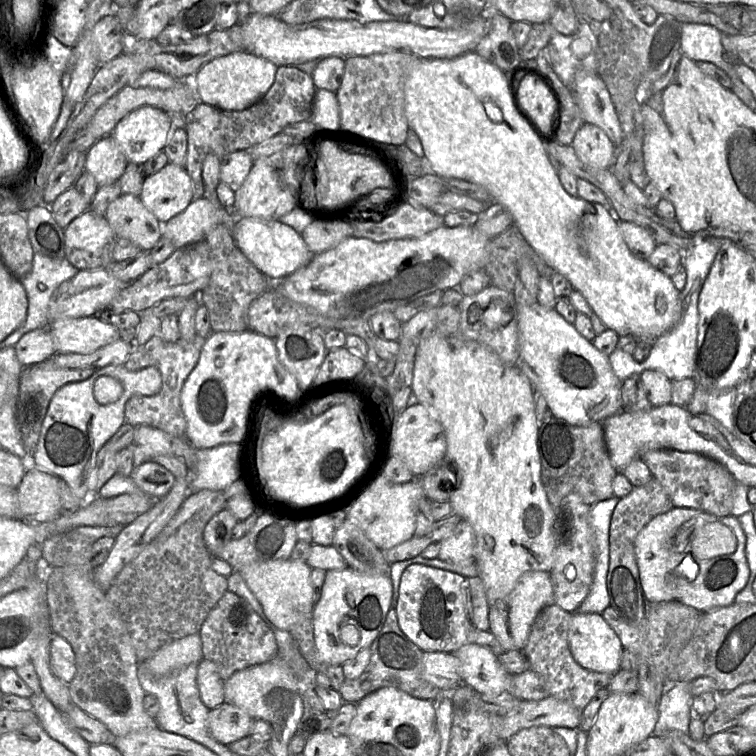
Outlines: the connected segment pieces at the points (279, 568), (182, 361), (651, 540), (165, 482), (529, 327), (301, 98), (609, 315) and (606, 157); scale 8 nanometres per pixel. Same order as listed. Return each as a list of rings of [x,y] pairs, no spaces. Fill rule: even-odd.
[[[266,560],[251,563],[236,570],[260,602],[265,615],[276,629],[290,629],[301,618],[310,615],[314,608],[314,590],[311,583],[312,568],[306,561]]]
[[[196,334],[195,341],[192,343],[180,339],[177,342],[170,343],[164,341],[159,335],[155,335],[143,346],[133,348],[124,364],[125,368],[133,372],[146,367],[155,367],[161,374],[162,386],[156,395],[134,395],[130,397],[125,405],[125,422],[134,427],[140,425],[152,426],[173,436],[185,438],[187,423],[181,408],[181,391],[199,360],[205,339]]]
[[[674,507],[654,517],[634,541],[639,578],[645,597],[649,602],[679,601],[702,613],[733,604],[736,595],[749,579],[745,544],[745,533],[738,518],[732,515],[719,517],[700,510]],[[712,523],[722,524],[732,530],[737,540],[733,553],[711,559],[699,559],[687,550],[676,551],[678,534],[686,538],[687,544],[695,529]]]
[[[152,460],[134,468],[130,477],[142,494],[155,500],[165,497],[175,483],[174,475]]]
[[[538,302],[516,305],[516,314],[519,356],[515,366],[543,394],[554,417],[584,426],[602,422],[622,410],[622,383],[613,373],[608,356],[598,351],[592,341],[582,337],[555,308],[547,309]]]
[[[280,66],[277,68],[275,80],[267,93],[247,109],[228,111],[200,102],[189,113],[180,115],[183,116],[182,126],[187,134],[185,169],[193,185],[194,198],[202,198],[205,195],[205,186],[202,179],[202,164],[207,154],[214,154],[220,159],[238,150],[249,151],[253,146],[282,133],[284,128],[289,124],[310,120],[316,90],[311,75],[295,66]]]
[[[470,51],[454,58],[416,58],[404,82],[404,112],[409,125],[419,136],[425,156],[430,161],[433,171],[443,179],[458,178],[479,184],[487,189],[494,201],[504,206],[512,215],[514,225],[519,229],[528,244],[539,254],[555,272],[565,276],[574,290],[580,292],[591,306],[593,312],[601,318],[606,328],[612,329],[620,337],[633,337],[638,343],[654,343],[658,338],[671,330],[680,320],[682,306],[680,291],[678,291],[671,278],[654,268],[646,260],[635,257],[624,242],[618,228],[618,221],[611,208],[601,204],[588,202],[580,197],[569,195],[563,188],[558,173],[551,164],[551,158],[542,143],[527,122],[515,110],[507,86],[507,76],[495,64],[487,61],[475,51]]]
[[[584,122],[572,142],[578,158],[586,165],[606,170],[614,164],[614,144],[598,126]]]

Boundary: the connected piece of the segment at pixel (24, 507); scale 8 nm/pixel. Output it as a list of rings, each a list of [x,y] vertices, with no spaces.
[[[30,465],[17,486],[19,510],[27,522],[46,522],[62,513],[59,478]]]

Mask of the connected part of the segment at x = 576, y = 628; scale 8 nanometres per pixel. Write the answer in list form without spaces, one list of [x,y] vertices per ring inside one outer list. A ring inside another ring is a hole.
[[[572,613],[568,641],[573,658],[583,668],[608,674],[621,669],[624,648],[601,614]]]

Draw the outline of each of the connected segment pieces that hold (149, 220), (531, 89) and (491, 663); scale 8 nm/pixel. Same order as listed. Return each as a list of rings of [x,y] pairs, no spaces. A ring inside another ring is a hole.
[[[121,194],[104,216],[117,238],[128,239],[142,251],[150,251],[161,238],[161,222],[138,196]]]
[[[524,75],[518,89],[518,102],[547,133],[552,125],[555,102],[546,85],[536,76]]]
[[[475,643],[463,645],[455,652],[464,684],[481,695],[498,696],[508,692],[512,675],[500,664],[497,655]]]

